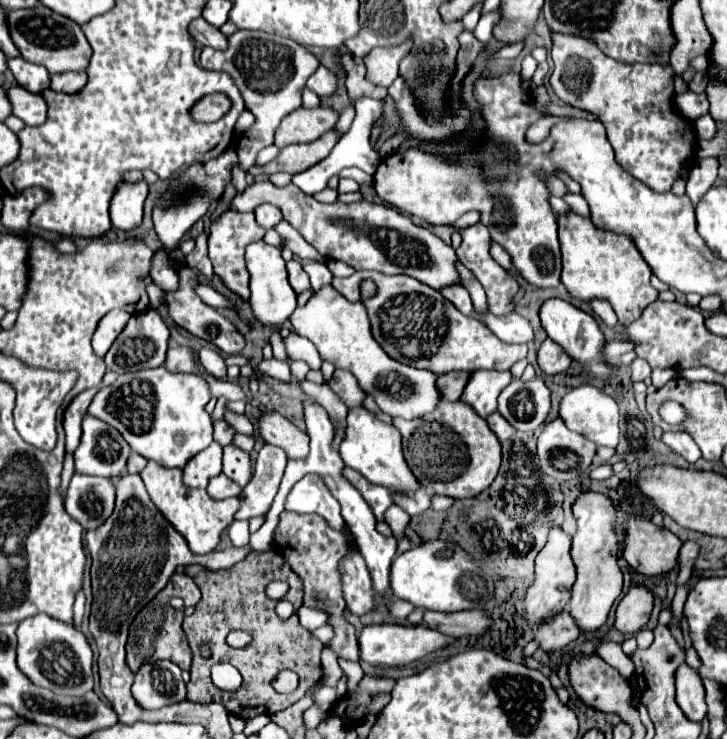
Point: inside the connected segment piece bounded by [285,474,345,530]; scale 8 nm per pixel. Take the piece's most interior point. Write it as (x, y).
(309, 494)

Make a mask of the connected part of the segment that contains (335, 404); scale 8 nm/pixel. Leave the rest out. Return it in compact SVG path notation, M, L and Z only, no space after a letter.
M303 380L301 386L303 386L303 390L307 390L309 394L313 394L313 398L327 410L327 414L331 416L331 422L333 422L335 426L339 426L341 430L345 430L347 406L345 406L327 386L319 386L319 384L313 384L313 382L307 382L307 380Z

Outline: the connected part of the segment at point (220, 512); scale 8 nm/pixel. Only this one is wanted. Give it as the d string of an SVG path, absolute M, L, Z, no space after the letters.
M153 460L147 462L147 466L141 472L141 478L151 496L151 502L159 508L159 512L163 512L163 516L173 524L173 528L187 540L187 546L193 554L207 554L215 550L221 532L231 524L239 508L239 498L213 500L205 490L189 490L181 482L179 468L169 470L169 468L163 468L161 464L155 464Z

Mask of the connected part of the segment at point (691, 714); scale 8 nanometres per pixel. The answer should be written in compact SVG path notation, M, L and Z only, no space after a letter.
M681 664L675 672L675 684L677 684L677 704L685 712L685 716L693 722L701 722L707 714L705 704L705 688L701 682L701 676L697 670L689 668L687 664Z

